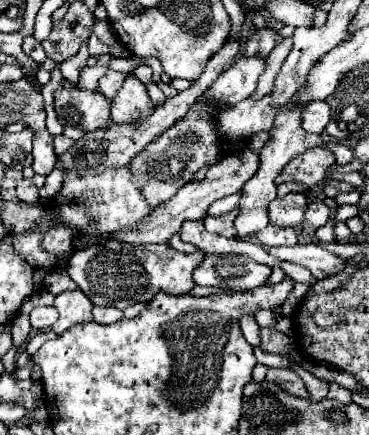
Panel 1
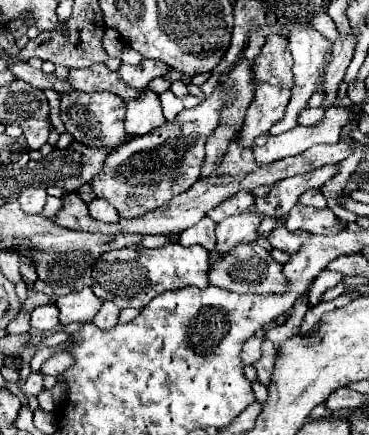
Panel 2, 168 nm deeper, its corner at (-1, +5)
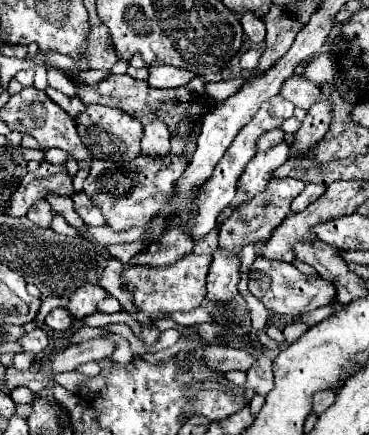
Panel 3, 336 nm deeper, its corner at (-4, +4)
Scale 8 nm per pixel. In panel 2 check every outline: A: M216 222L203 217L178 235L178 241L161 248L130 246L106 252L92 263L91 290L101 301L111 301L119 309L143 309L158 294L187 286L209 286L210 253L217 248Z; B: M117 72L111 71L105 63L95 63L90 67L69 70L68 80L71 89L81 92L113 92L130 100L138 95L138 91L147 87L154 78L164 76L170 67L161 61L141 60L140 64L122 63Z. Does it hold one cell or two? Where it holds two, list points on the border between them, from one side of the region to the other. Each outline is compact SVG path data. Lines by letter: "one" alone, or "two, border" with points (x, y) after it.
A: two, border (177, 242), (186, 246), (198, 244), (210, 252)
B: two, border (117, 72), (117, 78), (120, 81), (138, 90)

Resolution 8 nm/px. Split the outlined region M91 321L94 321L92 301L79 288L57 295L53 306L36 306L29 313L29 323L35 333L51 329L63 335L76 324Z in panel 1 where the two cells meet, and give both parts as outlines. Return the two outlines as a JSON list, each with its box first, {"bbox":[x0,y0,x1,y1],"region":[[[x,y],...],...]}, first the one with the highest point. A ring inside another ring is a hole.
[{"bbox":[50,288,94,335],"region":[[[79,288],[57,295],[53,307],[57,309],[59,317],[50,329],[57,335],[63,335],[76,324],[94,321],[92,301]]]},{"bbox":[29,306,59,333],"region":[[[36,306],[35,309],[29,313],[29,323],[35,333],[43,330],[47,331],[56,323],[58,317],[59,314],[57,314],[55,307]]]}]

